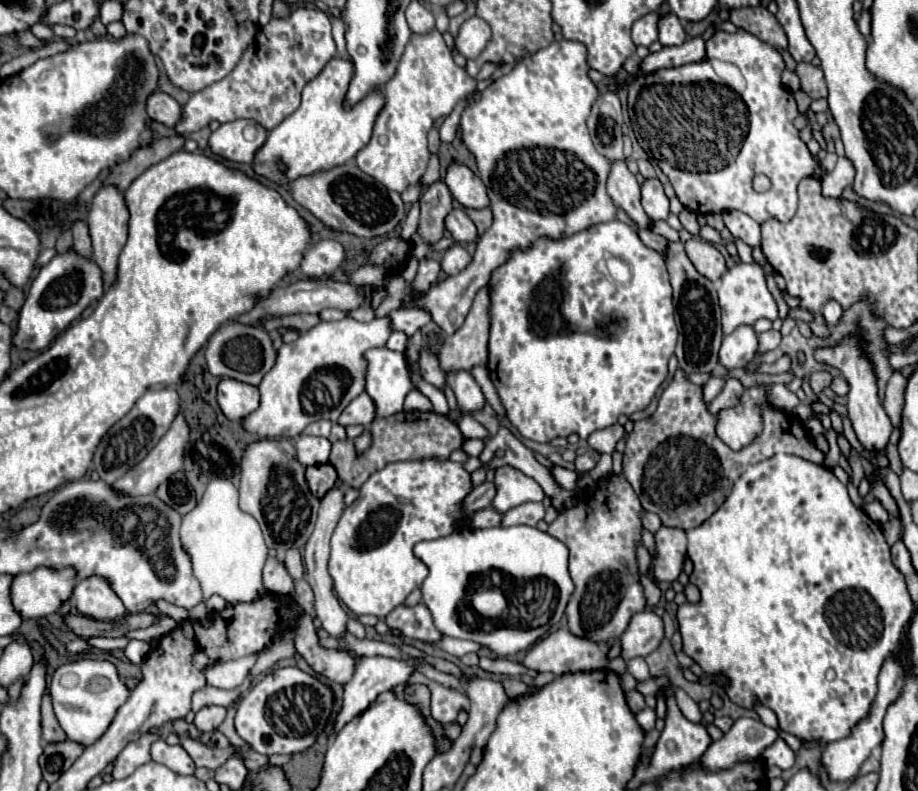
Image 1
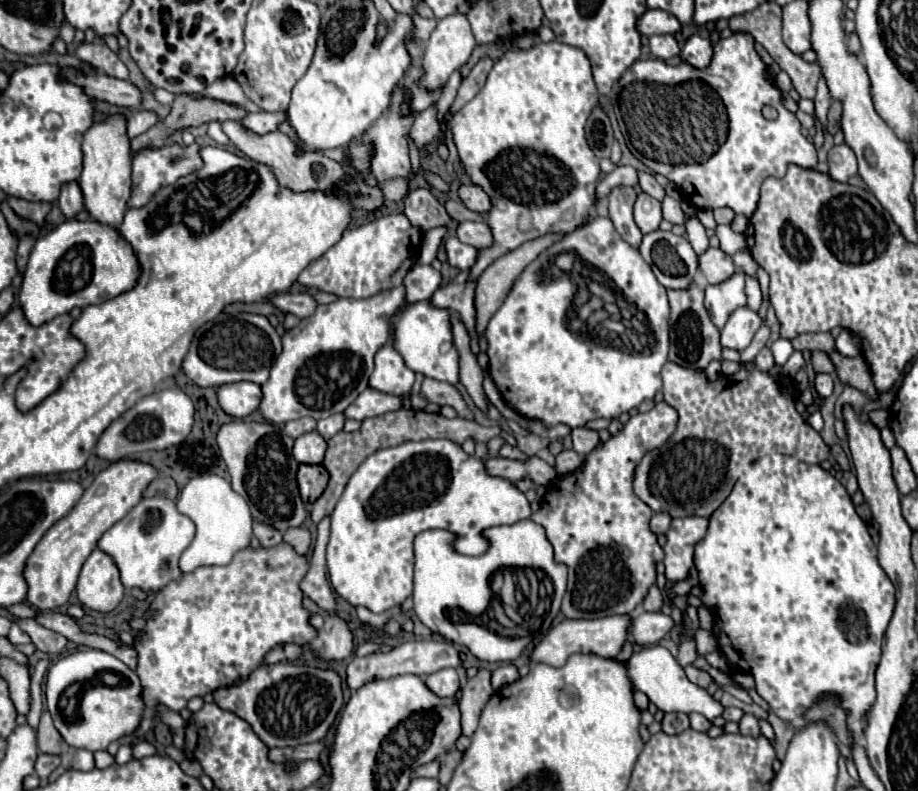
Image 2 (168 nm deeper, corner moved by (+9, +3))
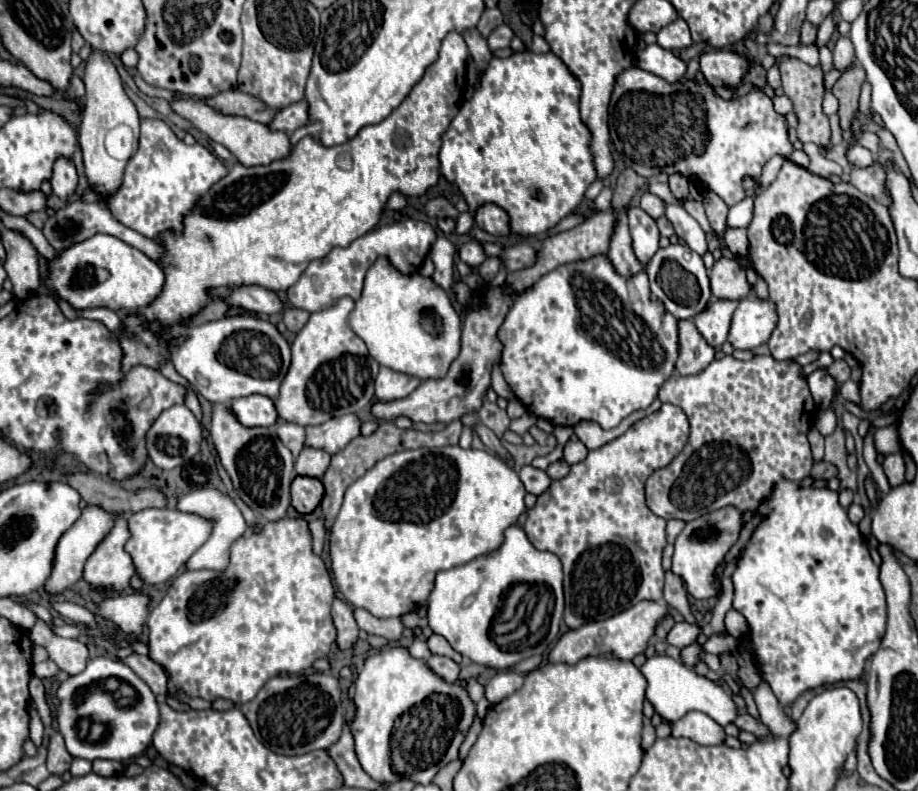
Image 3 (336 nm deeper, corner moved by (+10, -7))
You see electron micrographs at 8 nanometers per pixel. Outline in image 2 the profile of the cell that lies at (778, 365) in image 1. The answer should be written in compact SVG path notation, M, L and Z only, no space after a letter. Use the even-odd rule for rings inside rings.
M778 339L778 341L774 341L770 349L772 349L772 355L774 355L776 365L784 365L784 363L788 361L788 357L792 355L792 351L794 351L788 339Z

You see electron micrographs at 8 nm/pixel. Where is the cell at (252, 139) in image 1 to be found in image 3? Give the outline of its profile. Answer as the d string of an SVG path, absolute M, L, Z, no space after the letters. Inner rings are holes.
M305 99L285 107L283 111L279 111L275 115L275 119L269 123L271 129L275 131L285 131L285 133L291 133L303 125L309 123L309 103Z

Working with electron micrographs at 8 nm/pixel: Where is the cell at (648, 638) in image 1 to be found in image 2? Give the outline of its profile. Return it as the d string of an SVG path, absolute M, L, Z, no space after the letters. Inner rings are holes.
M642 611L640 615L636 613L632 617L630 627L628 627L628 635L640 647L648 647L648 645L658 643L672 629L672 625L674 625L674 621L668 615L652 613L652 611Z

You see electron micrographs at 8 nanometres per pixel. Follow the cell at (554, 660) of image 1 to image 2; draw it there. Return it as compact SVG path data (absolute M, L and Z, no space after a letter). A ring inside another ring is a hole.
M614 615L614 617L604 617L604 619L564 619L556 627L550 629L550 633L532 649L530 661L532 663L546 663L550 667L562 667L570 655L576 653L594 653L604 659L614 659L618 651L622 649L622 643L628 637L628 625L630 617L628 615Z

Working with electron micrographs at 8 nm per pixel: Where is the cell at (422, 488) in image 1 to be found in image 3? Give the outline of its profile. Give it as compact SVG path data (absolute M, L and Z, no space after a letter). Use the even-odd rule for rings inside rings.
M445 445L445 447L433 447L433 449L409 449L409 451L401 451L395 455L389 455L385 459L381 459L379 463L375 463L375 467L371 467L363 477L359 477L345 493L345 501L343 507L329 531L329 547L331 547L331 569L335 573L335 581L337 587L341 591L341 595L353 605L353 607L361 607L367 609L369 613L373 613L375 617L401 617L405 613L417 611L419 607L423 607L429 599L429 593L433 591L435 585L435 575L443 569L451 569L457 565L463 565L483 553L489 553L493 549L497 549L503 541L503 531L511 525L517 523L517 517L525 511L525 487L519 479L519 475L505 465L499 457L481 451L481 449L461 449L459 445Z

